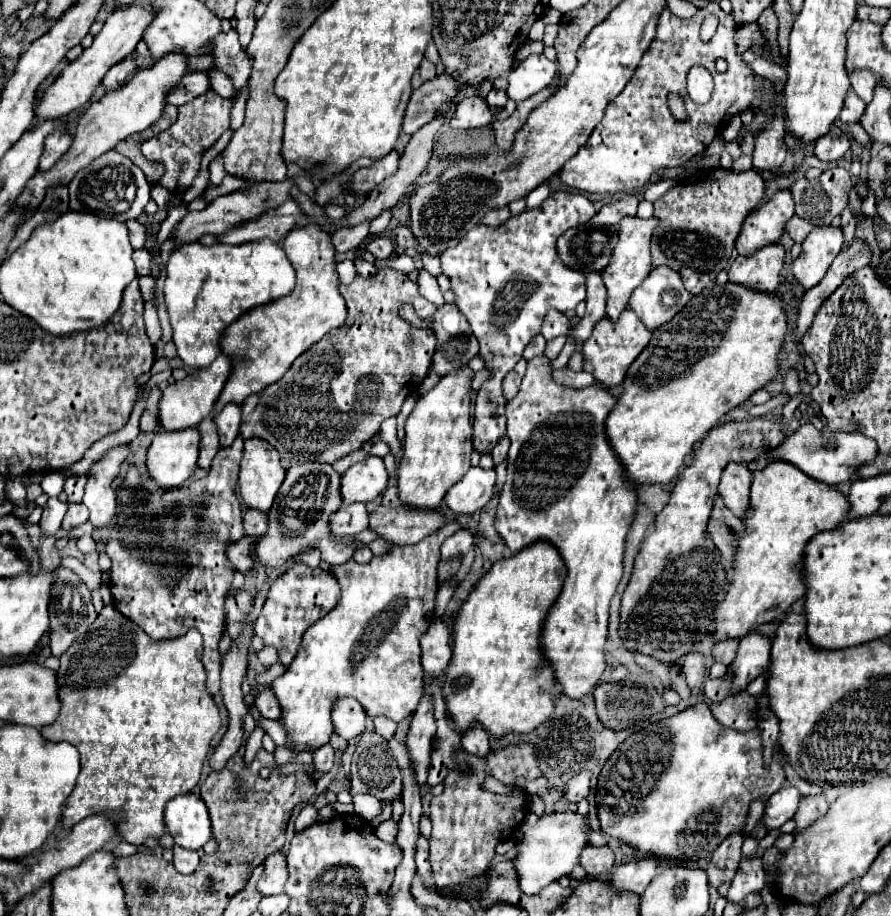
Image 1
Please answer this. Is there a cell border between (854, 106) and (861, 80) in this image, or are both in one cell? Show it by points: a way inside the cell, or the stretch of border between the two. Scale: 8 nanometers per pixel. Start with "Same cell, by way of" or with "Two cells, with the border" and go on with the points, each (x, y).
Two cells, with the border (853, 90), (866, 104)

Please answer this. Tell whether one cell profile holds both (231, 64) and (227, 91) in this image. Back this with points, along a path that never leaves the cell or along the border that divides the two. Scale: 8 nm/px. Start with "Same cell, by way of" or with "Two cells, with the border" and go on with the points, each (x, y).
Two cells, with the border (214, 68), (218, 69), (219, 71), (223, 71), (223, 73), (226, 73), (229, 77), (231, 77), (237, 95)

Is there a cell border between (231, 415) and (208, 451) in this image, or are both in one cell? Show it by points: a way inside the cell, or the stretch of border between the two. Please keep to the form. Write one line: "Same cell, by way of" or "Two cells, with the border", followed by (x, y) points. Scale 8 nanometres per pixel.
Two cells, with the border (212, 416), (213, 423), (215, 423), (215, 425), (217, 426), (217, 431), (220, 439), (220, 448)

